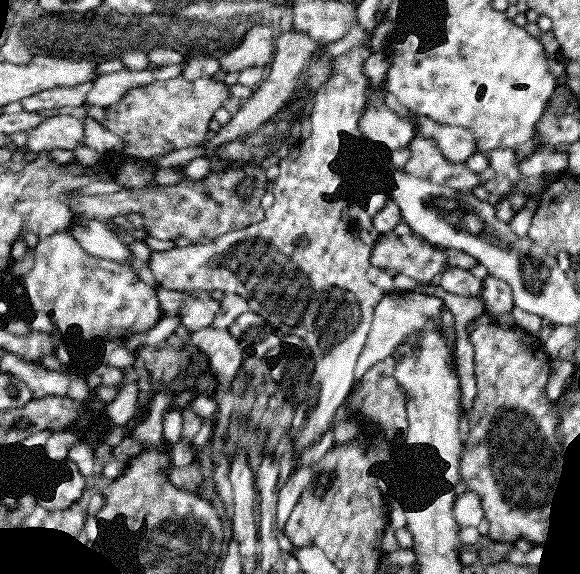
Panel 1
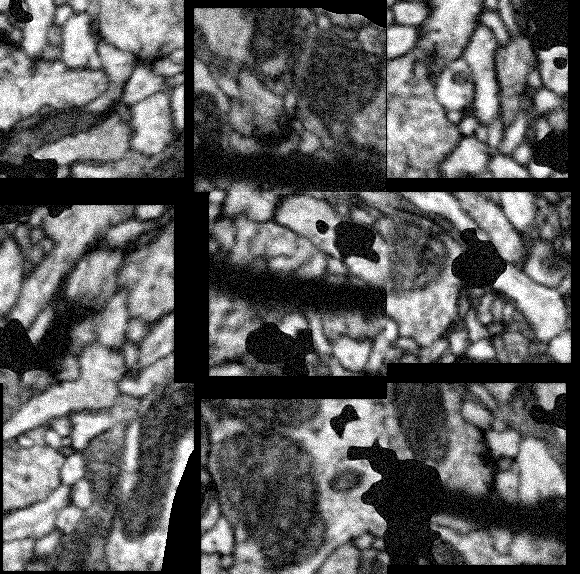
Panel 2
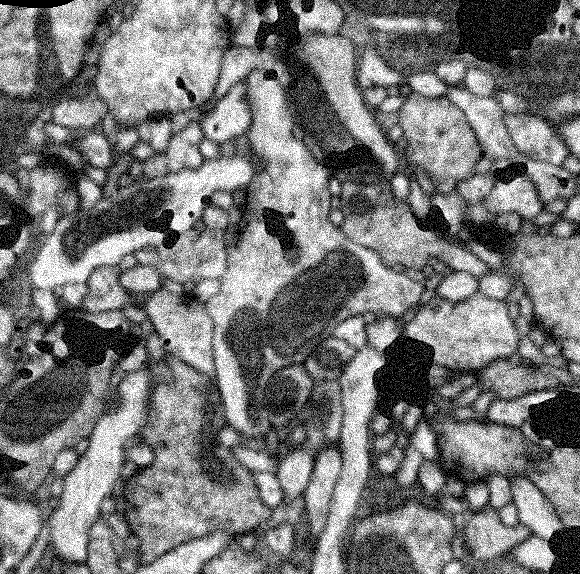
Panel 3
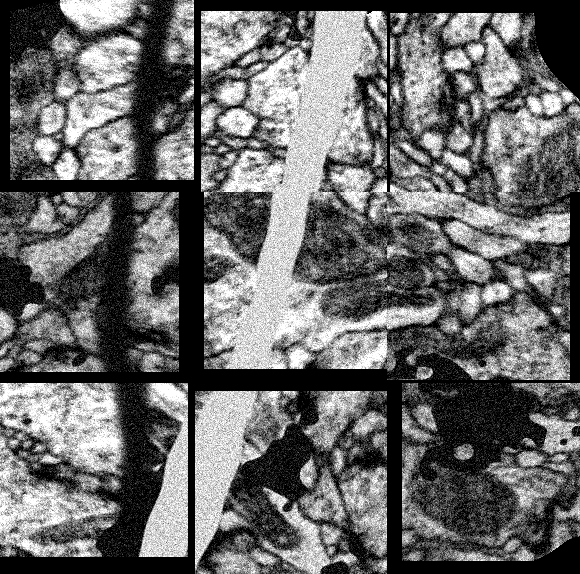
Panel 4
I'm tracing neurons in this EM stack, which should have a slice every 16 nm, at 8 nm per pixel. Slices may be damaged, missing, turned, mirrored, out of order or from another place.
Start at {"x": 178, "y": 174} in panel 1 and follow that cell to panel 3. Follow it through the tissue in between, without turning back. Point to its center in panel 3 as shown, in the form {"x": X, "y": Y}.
{"x": 419, "y": 201}

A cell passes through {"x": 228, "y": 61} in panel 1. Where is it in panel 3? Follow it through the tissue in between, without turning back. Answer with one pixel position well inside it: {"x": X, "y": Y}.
{"x": 373, "y": 72}

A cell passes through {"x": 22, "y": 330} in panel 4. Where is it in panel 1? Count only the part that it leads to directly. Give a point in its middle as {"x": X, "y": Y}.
{"x": 356, "y": 37}

